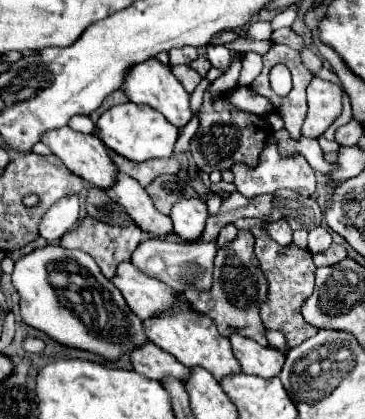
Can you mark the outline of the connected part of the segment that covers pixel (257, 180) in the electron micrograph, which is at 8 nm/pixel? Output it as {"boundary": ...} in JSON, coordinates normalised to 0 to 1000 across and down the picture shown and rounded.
{"boundary":[[[751,325],[734,329],[734,344],[712,372],[712,391],[701,399],[674,396],[674,391],[652,391],[636,401],[641,411],[641,444],[647,453],[674,468],[674,473],[690,473],[690,468],[707,468],[707,463],[745,463],[767,449],[795,449],[827,468],[855,468],[860,453],[866,453],[866,420],[860,420],[860,406],[849,401],[849,391],[827,377],[827,372],[800,372],[800,377],[773,377],[756,358],[756,339],[751,339]]]}

